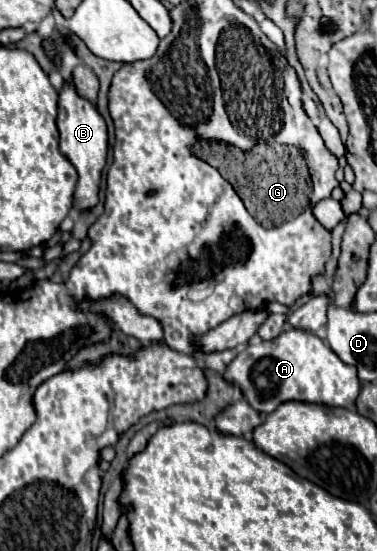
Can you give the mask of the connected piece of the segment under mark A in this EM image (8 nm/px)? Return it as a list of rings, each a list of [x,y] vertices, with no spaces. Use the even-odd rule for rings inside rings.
[[[284,330],[274,340],[248,344],[224,370],[224,380],[238,386],[248,404],[258,414],[272,414],[280,404],[298,400],[308,404],[352,408],[360,394],[356,368],[344,364],[330,346],[316,334],[304,330]]]

